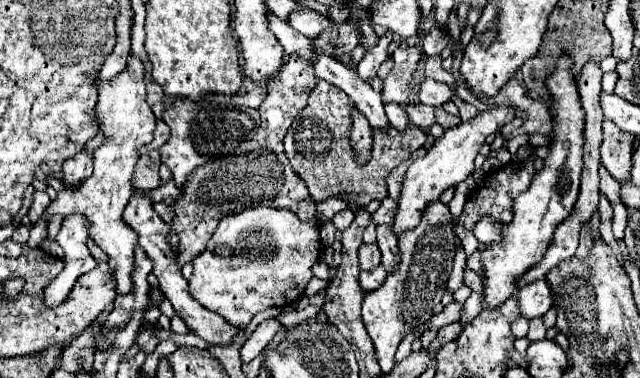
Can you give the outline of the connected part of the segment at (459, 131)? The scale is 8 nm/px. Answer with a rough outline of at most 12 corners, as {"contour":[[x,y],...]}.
{"contour":[[495,105],[445,129],[405,175],[393,231],[473,171],[485,139],[511,123]]}

